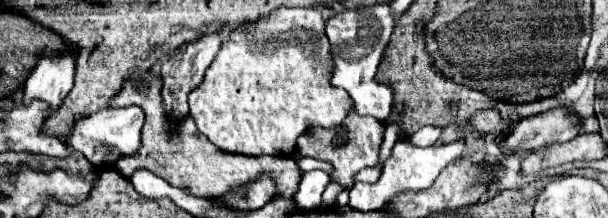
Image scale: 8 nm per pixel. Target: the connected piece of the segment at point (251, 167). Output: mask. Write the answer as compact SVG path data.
M160 76L150 80L150 86L136 90L132 86L132 80L124 82L124 88L120 94L112 100L112 108L120 106L132 106L138 104L146 112L146 122L144 122L144 132L142 132L142 148L136 156L124 156L124 160L116 162L116 168L120 174L126 178L132 176L134 170L146 168L166 180L170 186L182 188L186 194L198 196L198 198L222 198L228 192L234 192L236 188L244 188L252 182L256 182L260 176L270 176L276 184L276 196L274 198L292 198L296 194L298 182L300 182L300 168L292 158L278 158L278 156L240 156L240 154L228 154L220 152L210 140L204 140L200 132L196 132L196 126L192 124L192 118L186 118L178 124L176 132L176 144L166 146L166 132L162 130L164 126L164 108L160 100Z

